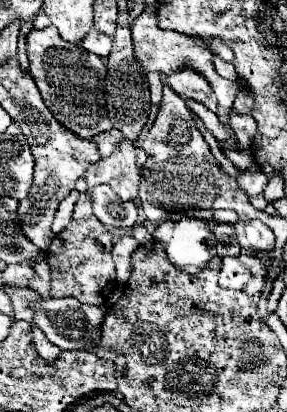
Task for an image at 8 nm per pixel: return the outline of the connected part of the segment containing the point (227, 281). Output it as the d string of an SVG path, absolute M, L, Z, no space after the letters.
M223 258L223 266L219 272L219 286L241 290L251 278L251 272L239 262L239 258Z

